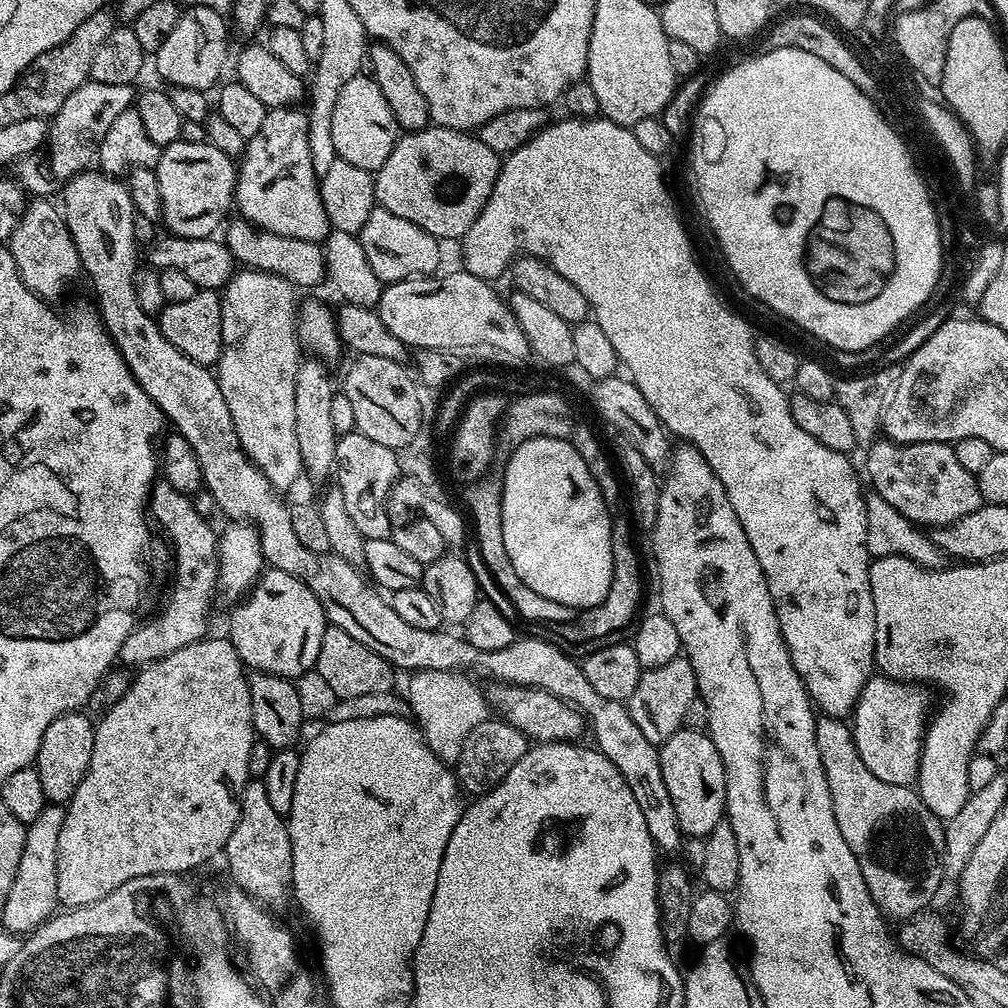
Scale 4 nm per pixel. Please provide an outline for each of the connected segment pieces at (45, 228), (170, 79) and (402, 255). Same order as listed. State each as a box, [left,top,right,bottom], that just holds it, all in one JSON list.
[[6,198,81,302],[154,6,228,92],[358,206,441,284]]

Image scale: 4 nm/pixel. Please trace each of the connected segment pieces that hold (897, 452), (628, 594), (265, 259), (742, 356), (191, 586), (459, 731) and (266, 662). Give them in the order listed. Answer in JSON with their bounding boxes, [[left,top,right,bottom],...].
[[864,438,982,530],[558,517,642,644],[222,218,328,290],[463,118,876,718],[119,482,218,670],[406,670,490,765],[226,567,326,681]]

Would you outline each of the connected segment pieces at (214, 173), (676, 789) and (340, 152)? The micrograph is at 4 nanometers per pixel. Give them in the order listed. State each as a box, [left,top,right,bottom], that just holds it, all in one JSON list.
[[155,140,238,238],[659,727,726,837],[332,74,398,174]]

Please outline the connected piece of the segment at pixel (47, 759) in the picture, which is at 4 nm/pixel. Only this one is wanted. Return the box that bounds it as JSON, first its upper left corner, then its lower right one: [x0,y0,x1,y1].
[34,711,94,805]

